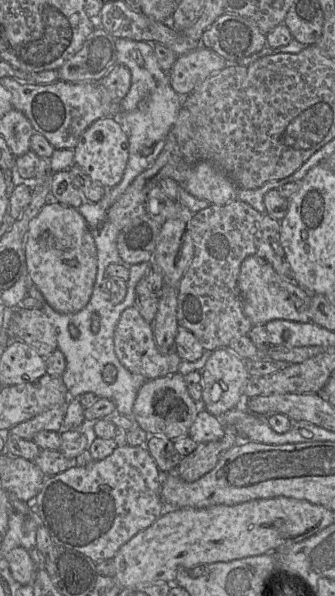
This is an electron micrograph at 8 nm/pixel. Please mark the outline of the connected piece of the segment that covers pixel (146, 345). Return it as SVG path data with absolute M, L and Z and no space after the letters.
M135 306L127 308L118 321L114 334L114 350L123 366L130 372L143 376L146 380L177 373L182 360L175 350L162 353L158 349L152 324L145 321Z

